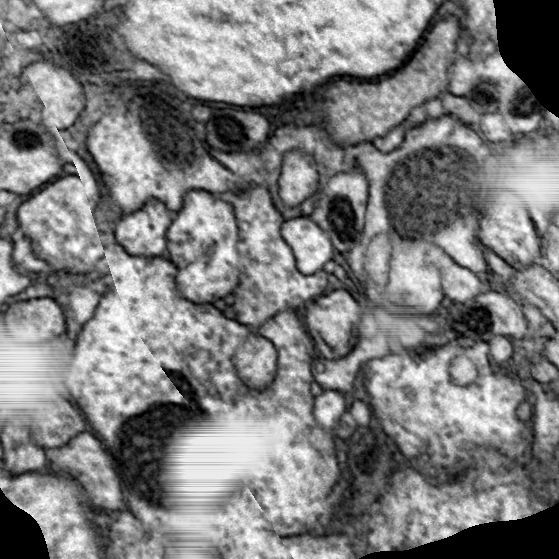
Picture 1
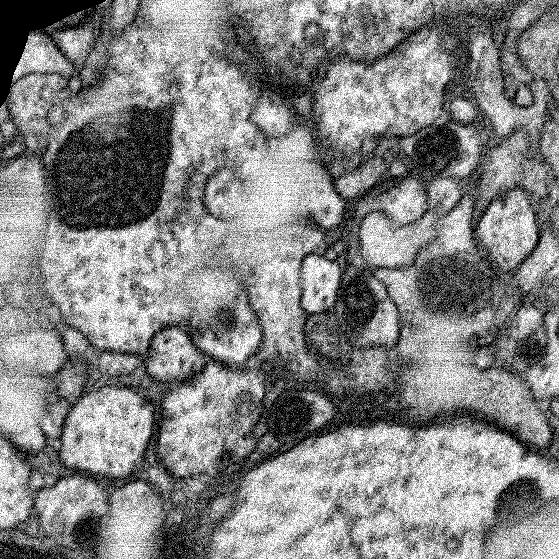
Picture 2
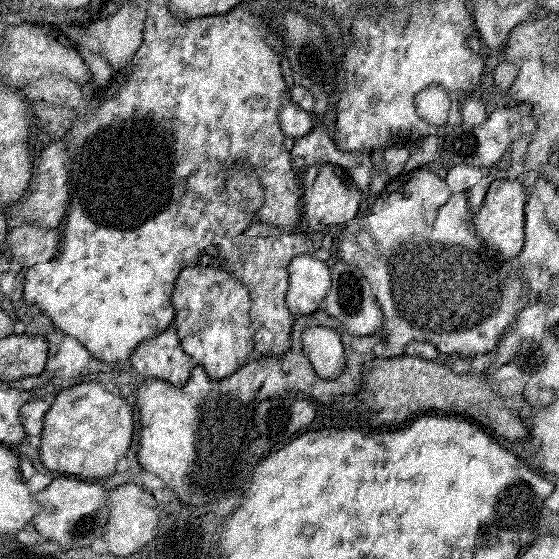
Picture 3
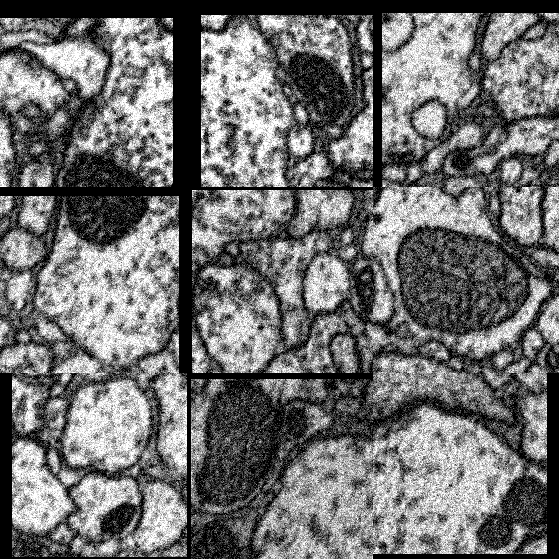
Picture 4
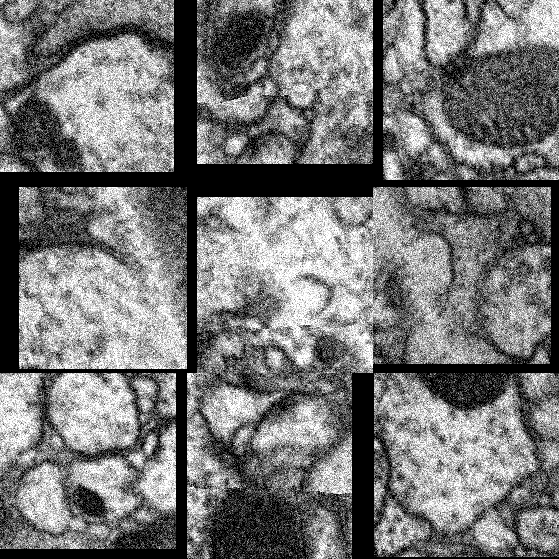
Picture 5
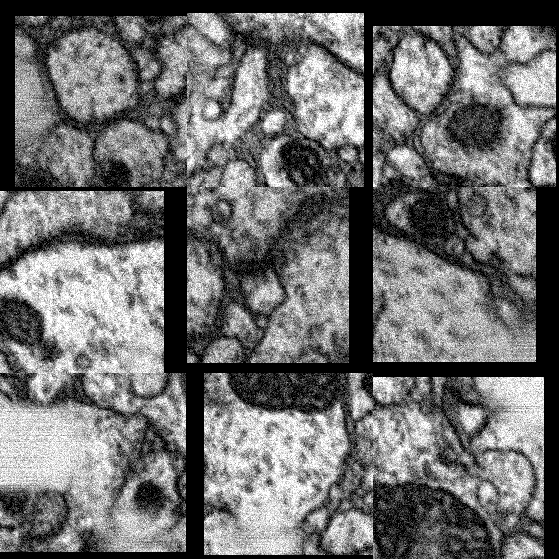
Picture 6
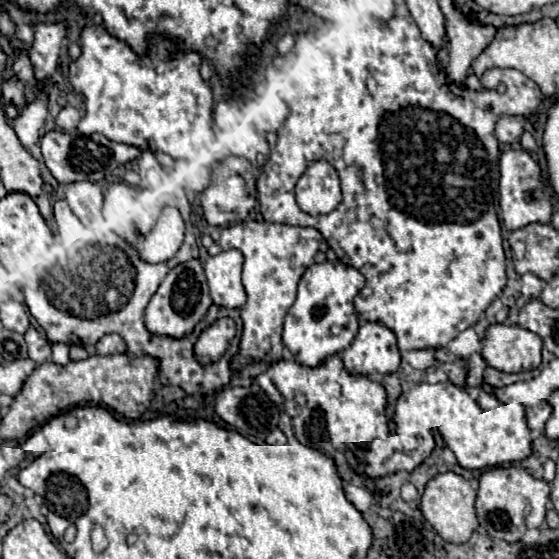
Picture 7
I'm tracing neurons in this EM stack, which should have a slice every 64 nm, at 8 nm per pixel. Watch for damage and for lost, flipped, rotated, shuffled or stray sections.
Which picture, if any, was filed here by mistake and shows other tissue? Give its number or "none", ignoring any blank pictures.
none

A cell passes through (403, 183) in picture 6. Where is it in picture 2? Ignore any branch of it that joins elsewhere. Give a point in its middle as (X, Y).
(529, 352)

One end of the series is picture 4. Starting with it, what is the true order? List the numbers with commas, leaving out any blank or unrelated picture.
4, 5, 3, 1, 7, 2, 6

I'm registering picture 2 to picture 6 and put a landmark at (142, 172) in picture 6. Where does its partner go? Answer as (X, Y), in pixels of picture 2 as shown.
(58, 530)

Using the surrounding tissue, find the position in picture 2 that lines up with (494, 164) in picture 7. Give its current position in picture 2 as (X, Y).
(51, 168)

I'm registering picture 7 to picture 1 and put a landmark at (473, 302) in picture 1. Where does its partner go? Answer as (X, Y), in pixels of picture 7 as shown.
(77, 174)

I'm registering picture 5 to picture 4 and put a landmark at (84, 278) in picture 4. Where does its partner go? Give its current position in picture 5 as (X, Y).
(484, 443)

